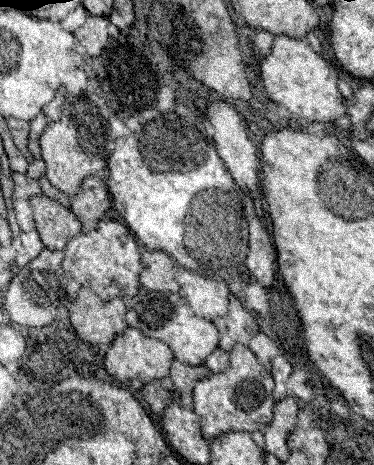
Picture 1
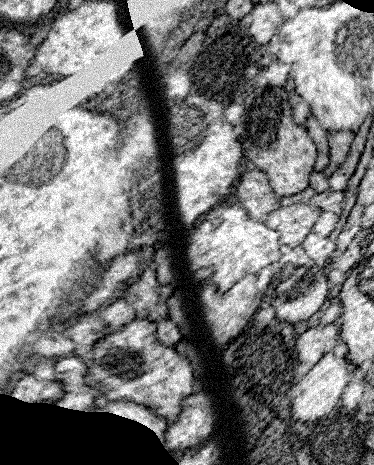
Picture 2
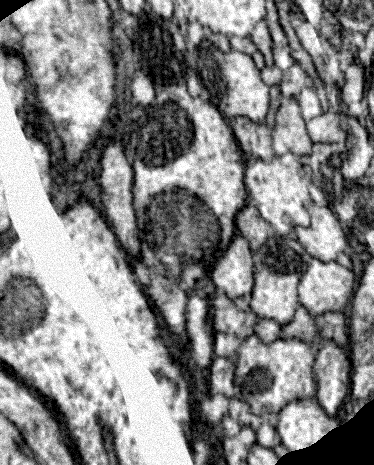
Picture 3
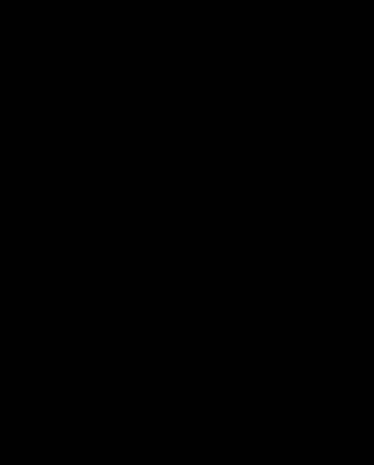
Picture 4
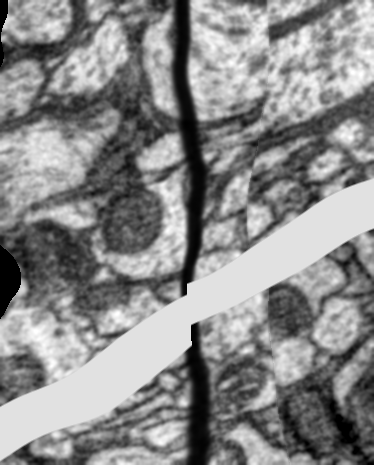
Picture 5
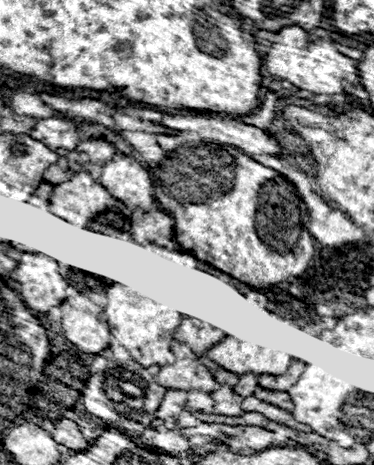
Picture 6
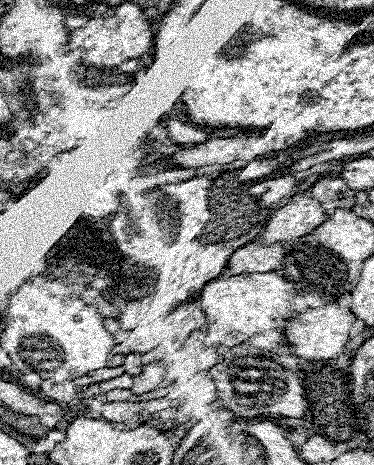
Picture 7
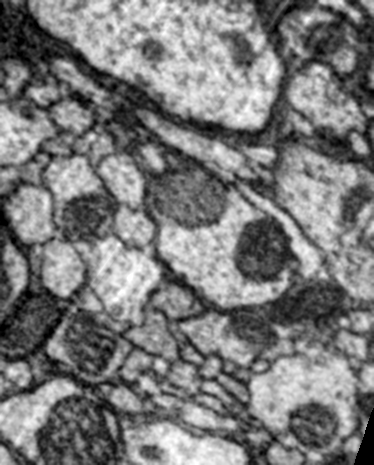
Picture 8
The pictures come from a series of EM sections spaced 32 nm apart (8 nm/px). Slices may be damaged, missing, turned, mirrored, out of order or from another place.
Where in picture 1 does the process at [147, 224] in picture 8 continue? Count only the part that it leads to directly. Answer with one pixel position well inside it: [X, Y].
[158, 274]

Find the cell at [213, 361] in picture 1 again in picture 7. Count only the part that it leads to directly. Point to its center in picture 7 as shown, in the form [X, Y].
[364, 209]

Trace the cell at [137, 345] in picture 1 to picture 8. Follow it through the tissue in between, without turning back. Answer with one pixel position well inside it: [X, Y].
[29, 210]

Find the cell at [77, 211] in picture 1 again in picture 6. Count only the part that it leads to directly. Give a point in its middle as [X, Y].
[201, 333]

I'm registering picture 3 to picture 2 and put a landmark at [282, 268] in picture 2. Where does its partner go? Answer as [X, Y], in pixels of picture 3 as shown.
[321, 173]

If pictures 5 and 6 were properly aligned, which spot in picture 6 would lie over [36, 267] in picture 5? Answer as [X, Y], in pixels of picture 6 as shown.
[360, 280]

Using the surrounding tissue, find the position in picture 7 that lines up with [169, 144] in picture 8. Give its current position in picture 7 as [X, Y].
[266, 177]

